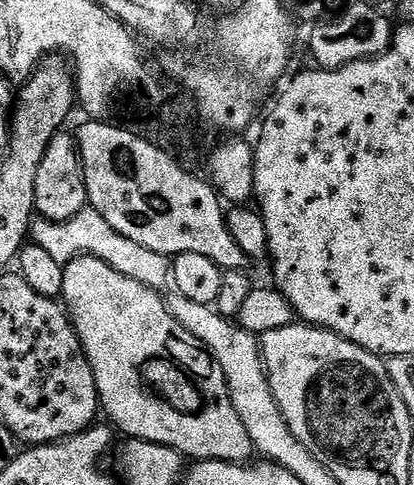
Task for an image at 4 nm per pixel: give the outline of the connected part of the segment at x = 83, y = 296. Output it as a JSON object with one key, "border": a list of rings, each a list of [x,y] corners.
{"border":[[[81,254],[79,258],[70,260],[64,266],[64,279],[62,280],[62,305],[72,320],[72,327],[76,329],[81,344],[84,346],[84,355],[88,357],[90,368],[94,372],[94,380],[98,388],[98,396],[103,413],[108,413],[107,421],[117,431],[120,430],[129,439],[141,438],[154,444],[162,444],[174,448],[185,459],[199,460],[202,462],[238,462],[247,463],[251,454],[254,454],[254,447],[246,432],[246,424],[242,424],[242,416],[238,416],[234,404],[228,395],[226,376],[222,368],[212,358],[212,353],[191,334],[173,314],[168,311],[168,305],[164,303],[164,297],[142,284],[138,280],[132,280],[130,276],[124,276],[122,272],[116,272],[110,264],[98,260],[89,254]]]}

